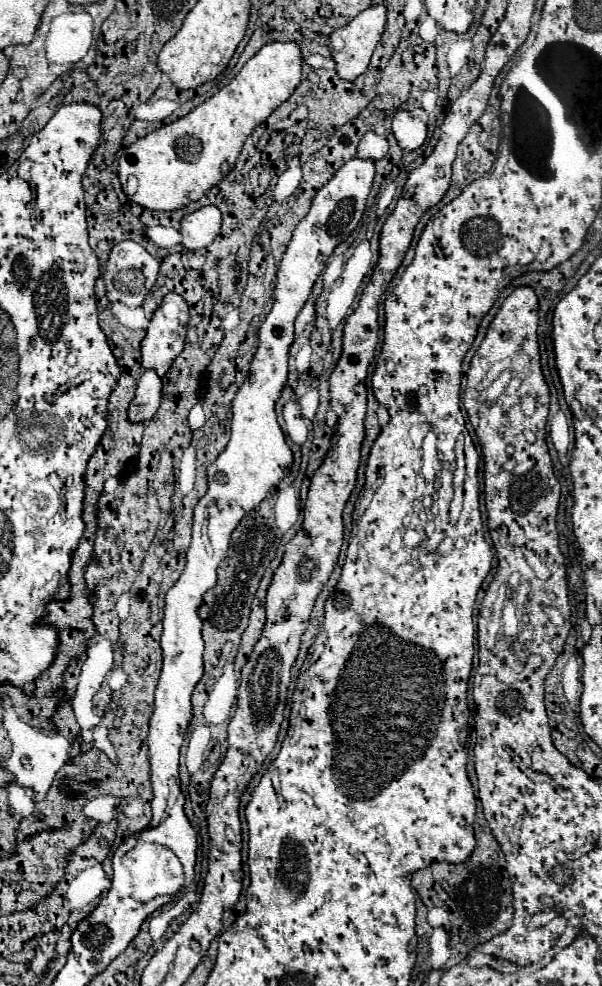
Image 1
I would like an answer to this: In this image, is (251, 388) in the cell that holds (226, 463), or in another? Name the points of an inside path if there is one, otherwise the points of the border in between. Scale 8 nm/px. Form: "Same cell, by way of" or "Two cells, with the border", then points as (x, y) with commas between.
Same cell, by way of (255, 431)

